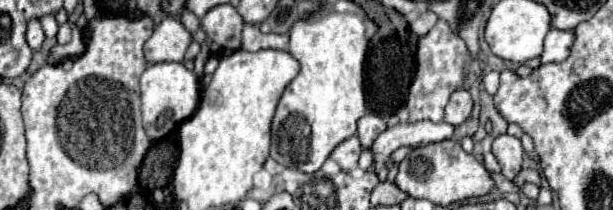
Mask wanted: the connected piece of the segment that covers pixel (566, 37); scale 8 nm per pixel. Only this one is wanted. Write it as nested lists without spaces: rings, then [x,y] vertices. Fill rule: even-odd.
[[[550,29],[544,39],[544,51],[540,55],[540,63],[558,63],[564,61],[570,53],[574,41],[574,31],[558,31]]]

